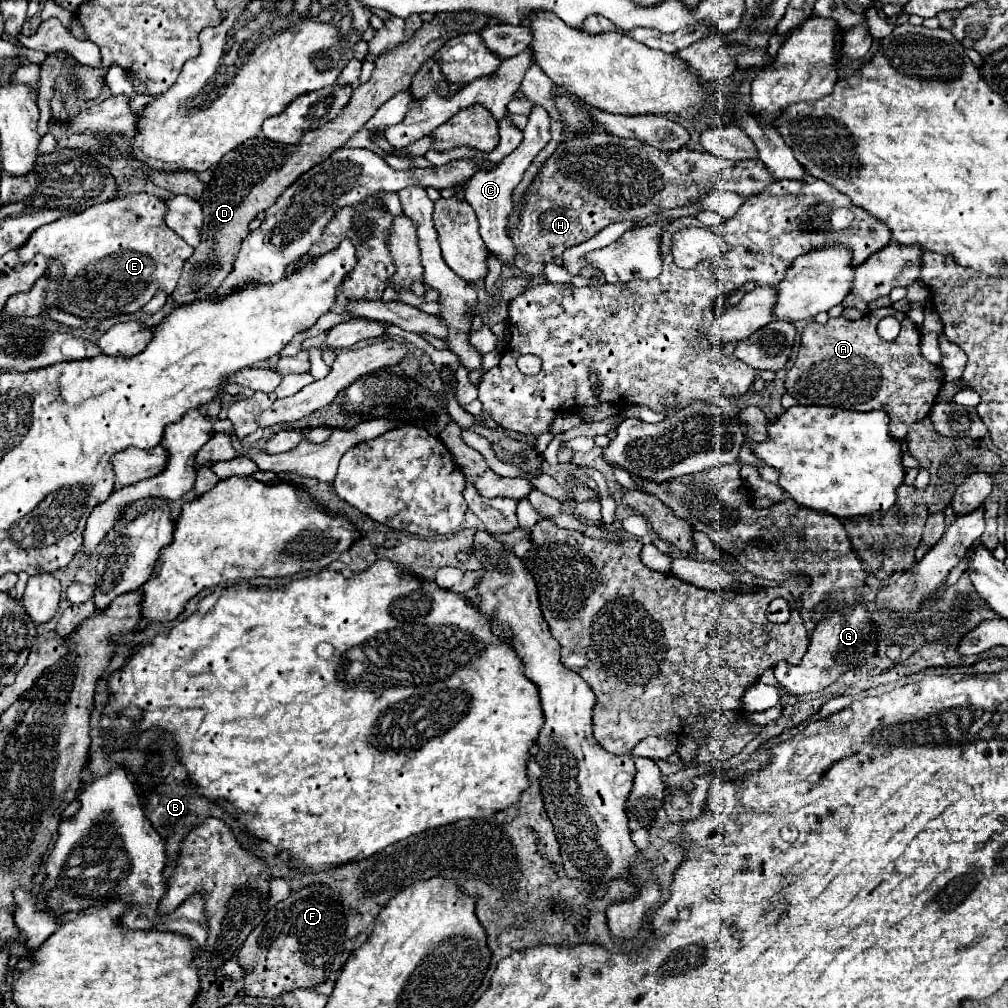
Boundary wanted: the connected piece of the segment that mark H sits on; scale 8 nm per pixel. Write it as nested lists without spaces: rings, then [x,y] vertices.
[[[588,132],[588,136],[580,134],[558,144],[554,154],[544,162],[542,170],[534,176],[532,184],[522,196],[518,226],[510,232],[513,244],[516,244],[518,252],[523,254],[522,259],[515,259],[515,265],[528,276],[544,276],[544,266],[548,262],[558,260],[566,248],[594,238],[608,224],[620,220],[642,222],[660,210],[688,204],[692,196],[700,196],[704,194],[704,190],[730,190],[738,192],[740,196],[752,196],[756,192],[762,192],[770,182],[772,176],[768,176],[762,160],[734,162],[712,156],[710,152],[692,152],[686,148],[664,152],[640,140],[620,138],[608,132]]]

